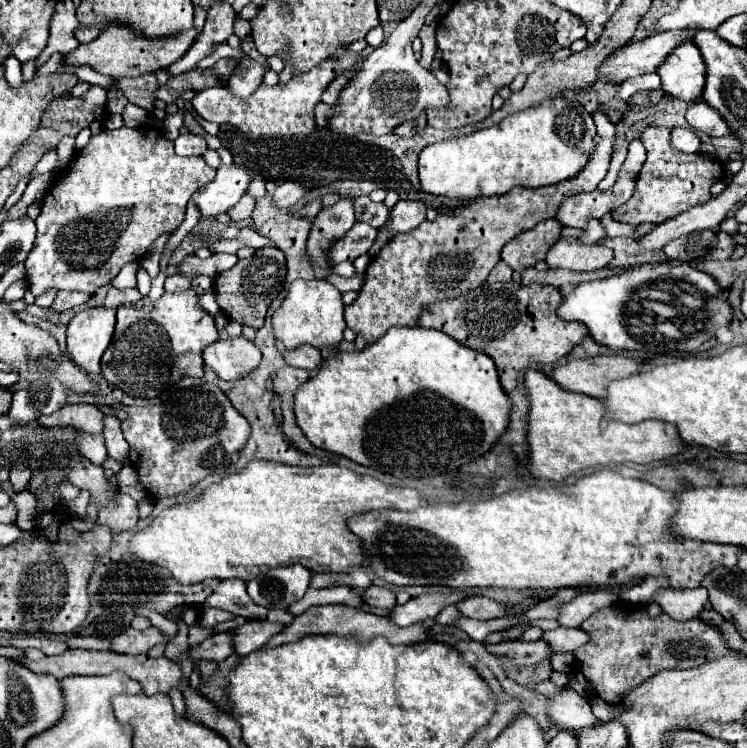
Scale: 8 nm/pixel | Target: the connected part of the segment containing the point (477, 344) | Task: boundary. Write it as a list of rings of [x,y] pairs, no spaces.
[[[483,283],[465,297],[431,305],[423,311],[419,325],[449,333],[463,345],[487,353],[499,369],[503,389],[513,391],[521,377],[519,371],[527,369],[531,363],[555,363],[557,359],[569,355],[573,347],[589,335],[585,325],[569,323],[557,317],[561,301],[561,291],[551,285],[525,287],[513,283]]]

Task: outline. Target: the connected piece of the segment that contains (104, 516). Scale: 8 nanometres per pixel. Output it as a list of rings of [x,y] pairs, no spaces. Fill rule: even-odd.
[[[119,493],[117,499],[111,501],[109,507],[99,511],[97,523],[107,525],[111,533],[121,533],[121,531],[131,531],[139,521],[137,515],[137,501],[125,493]]]

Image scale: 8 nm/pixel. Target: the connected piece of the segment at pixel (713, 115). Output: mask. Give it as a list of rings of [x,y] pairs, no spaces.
[[[703,101],[691,103],[687,113],[685,113],[685,119],[693,129],[699,129],[699,131],[703,131],[703,133],[707,133],[711,137],[721,137],[721,135],[731,133],[727,121]]]

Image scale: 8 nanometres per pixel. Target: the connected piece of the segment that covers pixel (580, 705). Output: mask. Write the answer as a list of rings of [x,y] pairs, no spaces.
[[[569,687],[563,693],[549,699],[549,717],[559,727],[569,727],[569,729],[599,725],[599,719],[593,715],[589,701]]]

